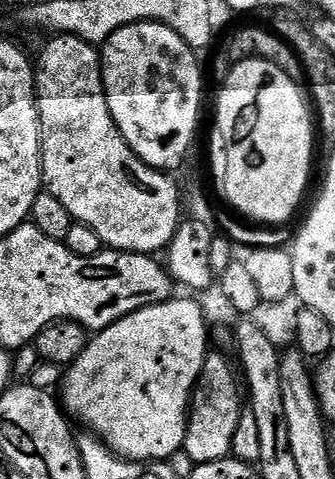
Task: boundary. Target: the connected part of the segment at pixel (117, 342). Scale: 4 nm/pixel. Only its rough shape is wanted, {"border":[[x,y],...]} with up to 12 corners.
{"border":[[198,300],[100,329],[66,408],[112,454],[182,450],[209,352]]}

